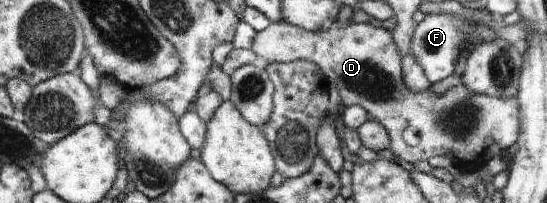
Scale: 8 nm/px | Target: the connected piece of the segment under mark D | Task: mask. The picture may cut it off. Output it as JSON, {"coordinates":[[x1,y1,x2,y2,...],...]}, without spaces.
{"coordinates":[[280,20,256,34,251,50,266,63,294,60,316,63,338,89,344,106,362,106,370,119,385,126,392,142,390,149,398,160,404,159,414,163,428,161,435,155,445,155,456,163,468,163,478,157,492,161,494,155,506,152,521,135,521,121,518,121,521,113,518,113,519,101,516,99,494,99,492,96,475,94,462,83,442,95,434,93,432,87,423,92,411,90,402,75,402,56,396,49,391,32,385,28,374,27,370,23,348,24,342,28,332,25,330,29,313,32]]}

